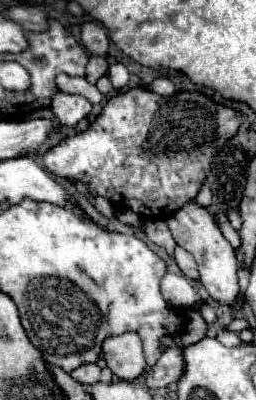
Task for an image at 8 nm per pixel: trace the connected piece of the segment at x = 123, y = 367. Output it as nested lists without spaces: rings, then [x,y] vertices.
[[[122,333],[108,337],[102,343],[102,355],[118,379],[132,381],[146,371],[142,341],[136,333]]]

